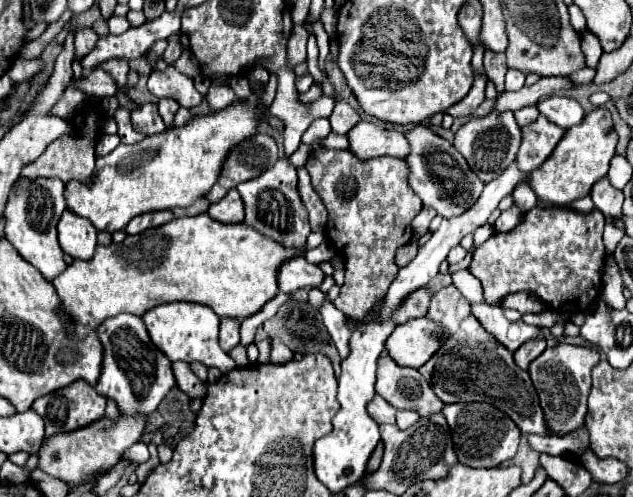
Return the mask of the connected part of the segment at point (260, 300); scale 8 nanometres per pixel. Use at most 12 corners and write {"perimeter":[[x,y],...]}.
{"perimeter":[[208,213],[52,283],[80,339],[172,301],[242,321],[306,249]]}

